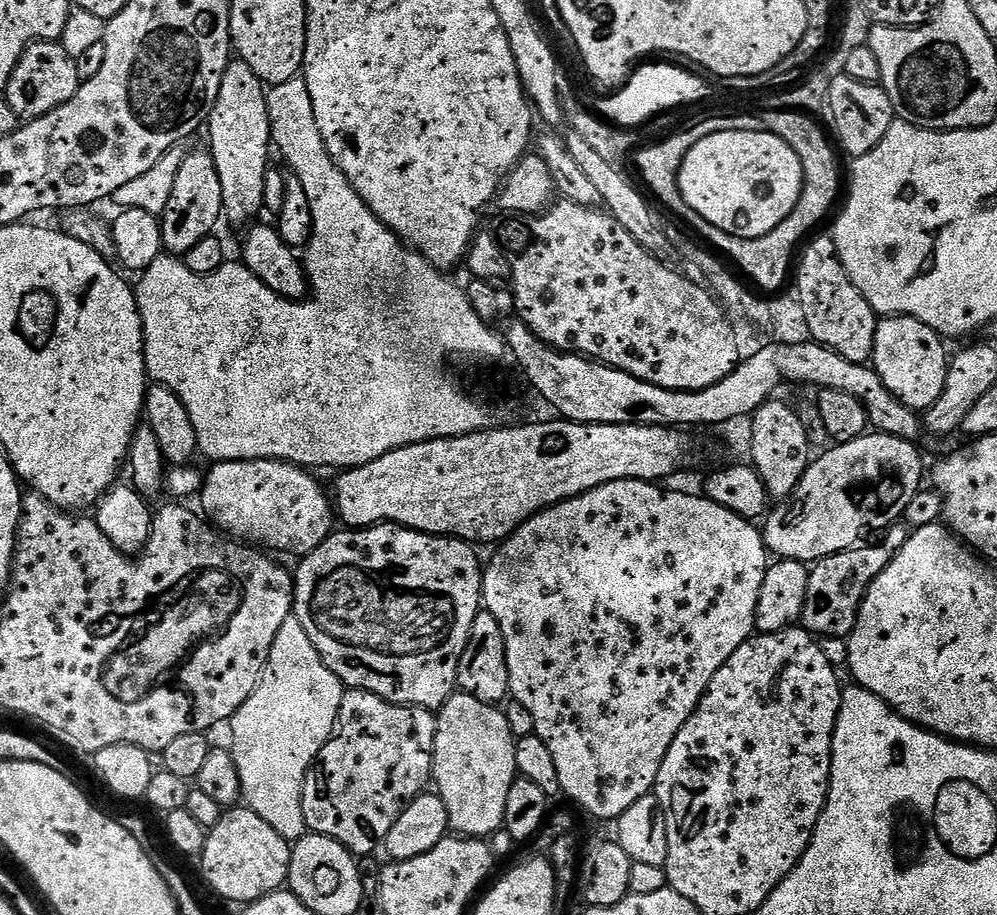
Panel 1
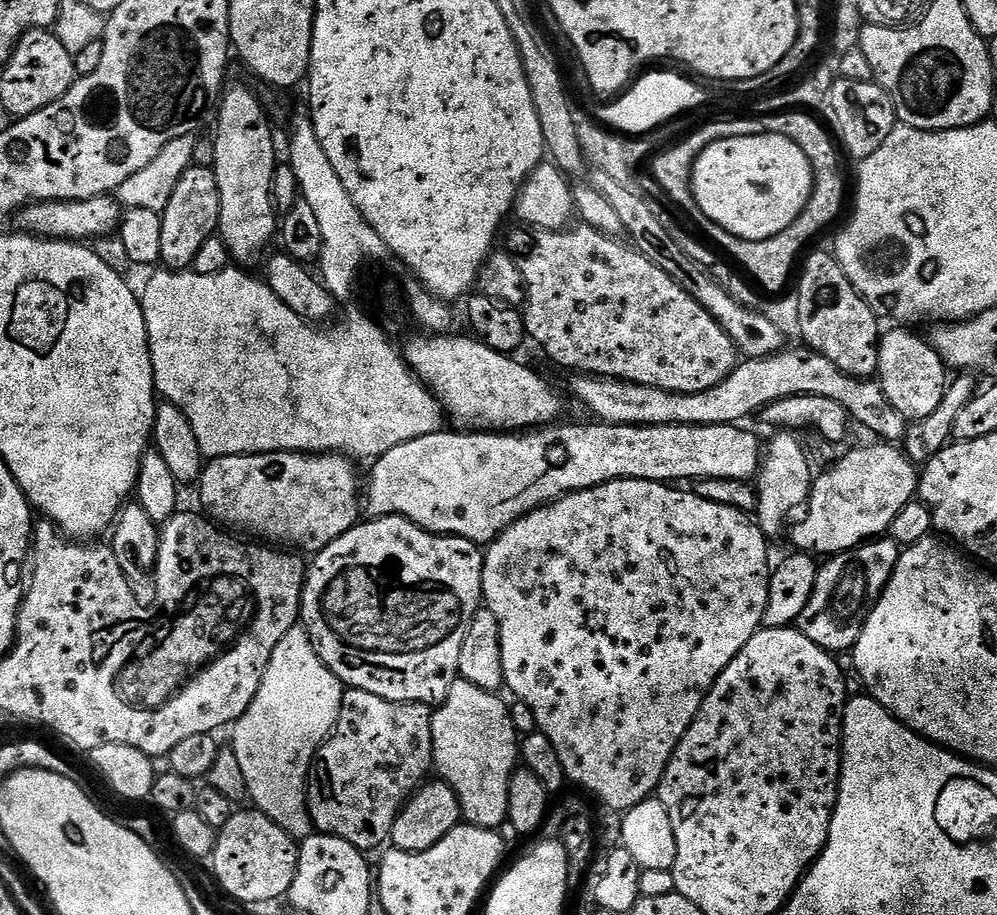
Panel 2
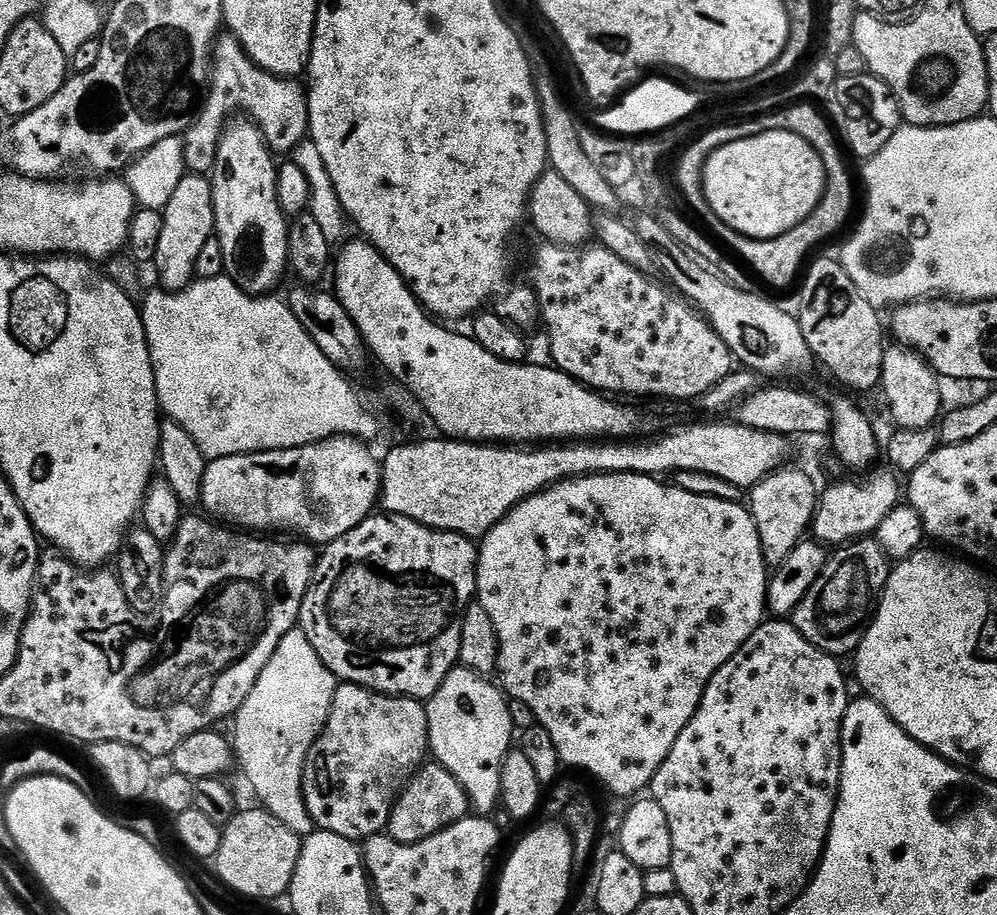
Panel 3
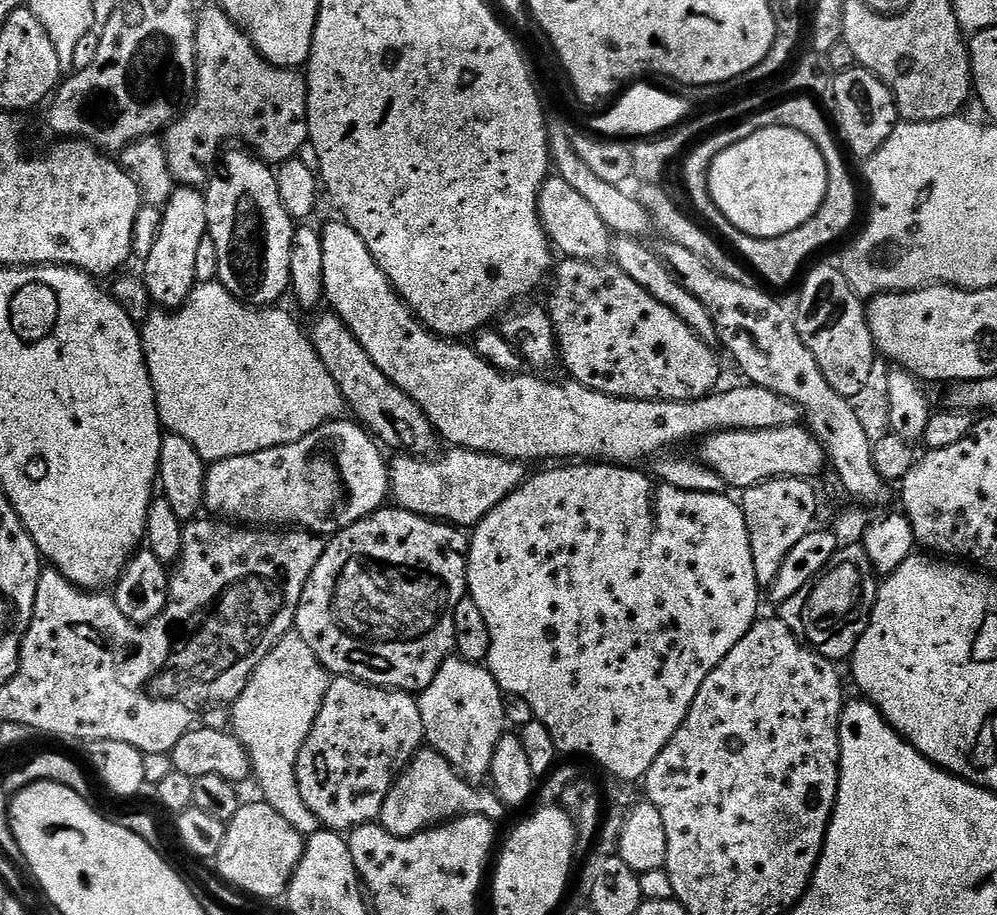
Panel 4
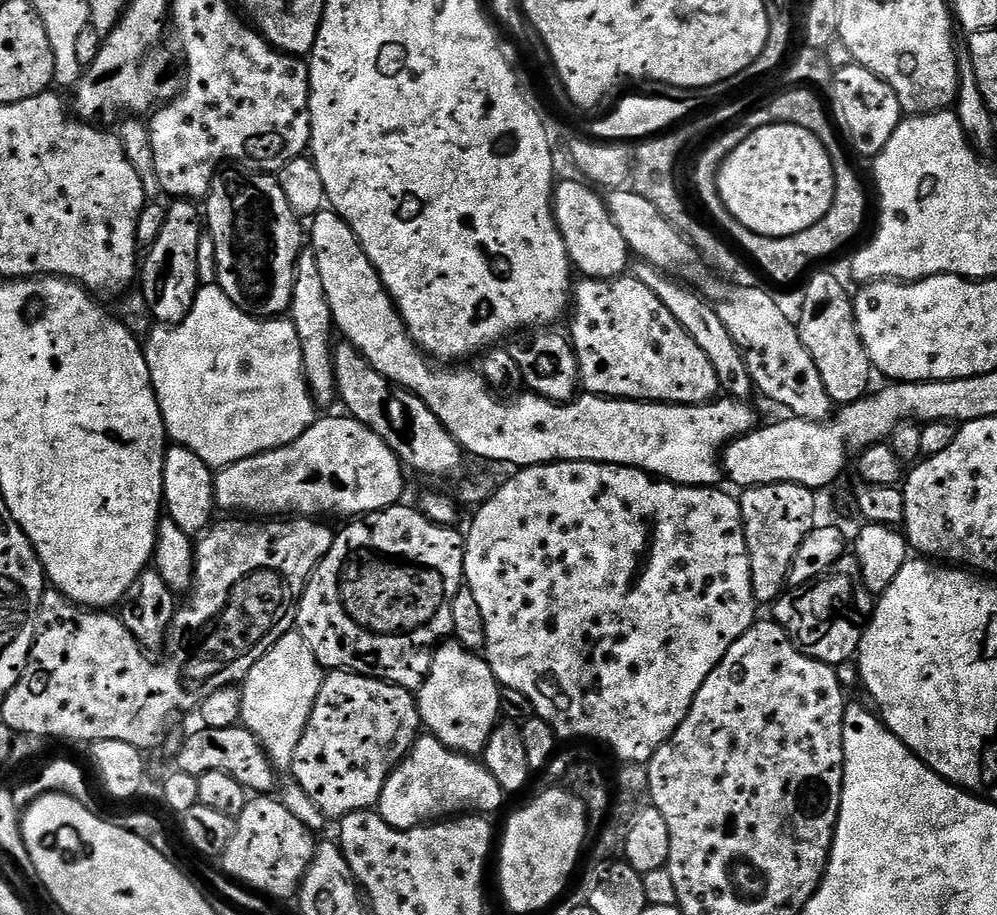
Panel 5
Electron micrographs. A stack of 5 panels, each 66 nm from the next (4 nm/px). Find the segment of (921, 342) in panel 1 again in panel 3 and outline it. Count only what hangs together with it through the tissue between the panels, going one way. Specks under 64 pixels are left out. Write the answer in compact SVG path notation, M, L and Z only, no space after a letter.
M903 346L885 347L882 362L882 378L879 387L884 388L888 408L896 419L897 429L922 430L931 428L941 419L940 384L941 377L924 361L919 352Z

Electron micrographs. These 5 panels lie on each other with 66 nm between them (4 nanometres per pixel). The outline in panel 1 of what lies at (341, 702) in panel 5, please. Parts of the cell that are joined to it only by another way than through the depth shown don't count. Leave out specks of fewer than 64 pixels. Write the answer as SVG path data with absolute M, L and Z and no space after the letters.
M348 688L338 727L304 780L302 810L308 832L334 838L357 858L379 849L402 810L429 787L435 737L436 716L429 709L391 704L378 694Z

